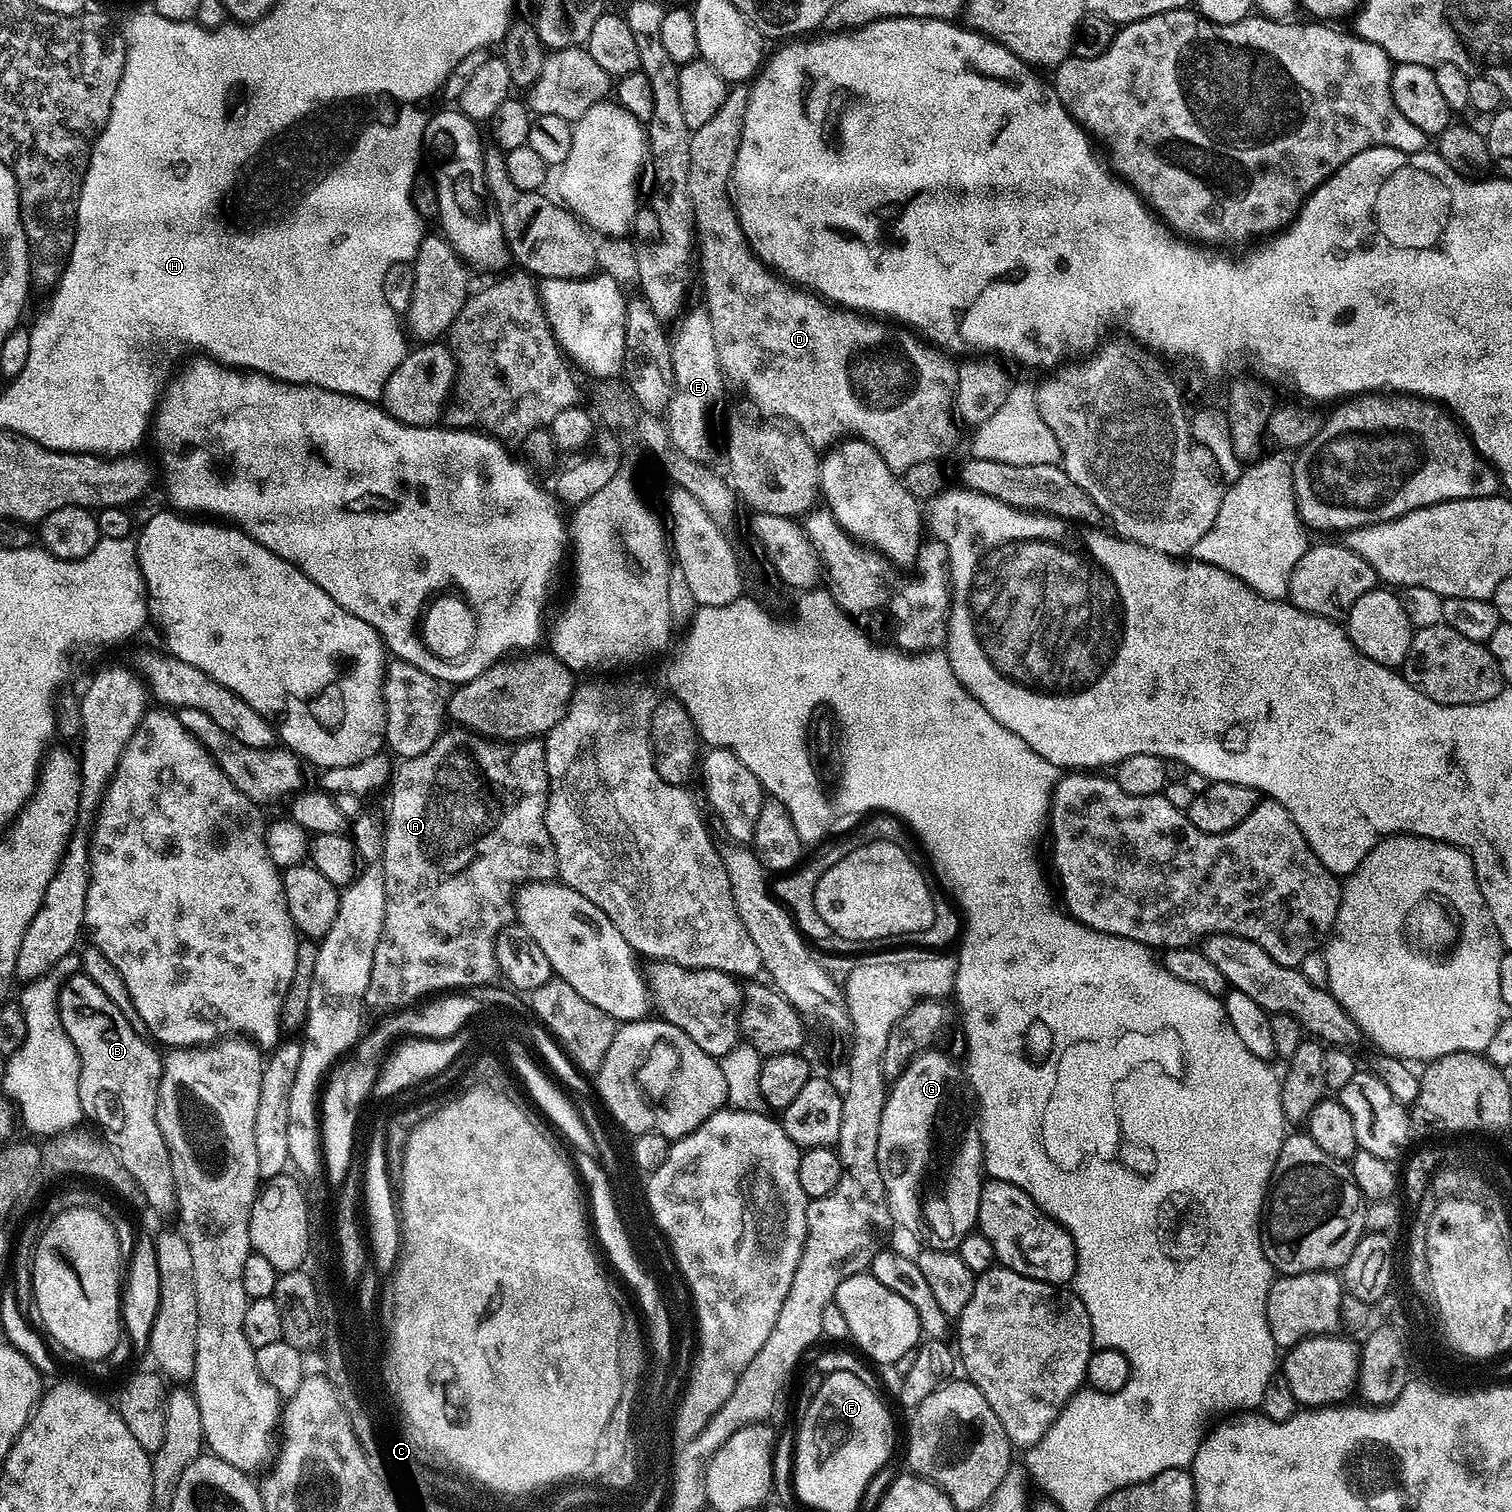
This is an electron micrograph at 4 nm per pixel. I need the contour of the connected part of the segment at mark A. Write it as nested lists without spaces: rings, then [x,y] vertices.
[[[452,730],[456,732],[441,731],[437,740],[425,753],[418,754],[417,757],[401,759],[395,765],[394,771],[390,776],[390,785],[392,784],[392,797],[388,800],[388,825],[382,828],[382,867],[384,869],[384,889],[388,897],[386,898],[386,914],[384,915],[384,925],[382,926],[382,938],[378,942],[378,950],[374,950],[374,966],[370,970],[370,986],[366,990],[365,1005],[369,1009],[377,1008],[380,1014],[395,1013],[401,1009],[411,1009],[417,1003],[419,996],[421,998],[431,997],[433,994],[451,993],[453,990],[473,990],[476,988],[486,988],[497,983],[497,978],[501,975],[498,964],[498,958],[495,957],[496,939],[501,931],[516,920],[516,902],[515,895],[518,890],[528,884],[542,884],[552,882],[557,879],[558,869],[556,867],[556,851],[554,842],[548,833],[546,826],[546,810],[548,809],[548,771],[546,770],[546,754],[544,753],[543,739],[533,738],[531,740],[521,740],[519,742],[491,742],[486,738],[481,738],[467,730]]]

